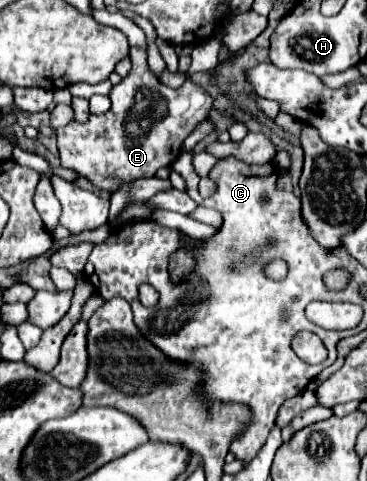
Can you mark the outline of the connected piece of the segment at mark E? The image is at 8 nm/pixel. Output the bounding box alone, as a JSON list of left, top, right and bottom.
[56,48,212,192]

